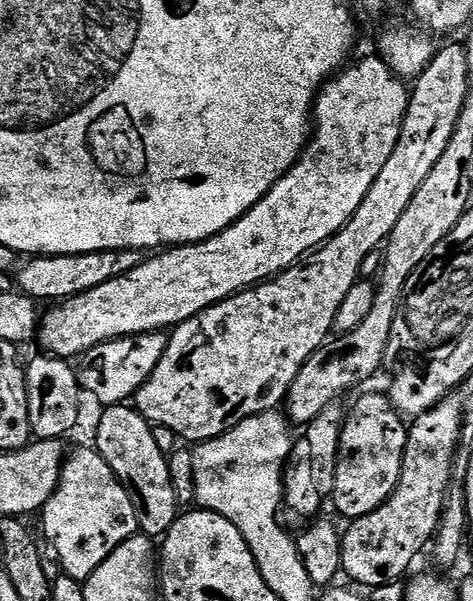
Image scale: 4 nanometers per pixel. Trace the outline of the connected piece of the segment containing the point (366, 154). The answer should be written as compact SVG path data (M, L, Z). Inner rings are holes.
M379 56L364 58L357 66L351 66L341 69L335 77L321 86L320 93L316 96L314 107L314 133L309 137L303 154L276 181L274 188L270 188L268 195L262 200L258 200L258 204L254 204L254 208L250 208L250 212L243 214L230 228L218 232L204 242L191 242L189 246L173 246L163 252L153 253L151 256L145 257L138 264L138 268L130 268L130 272L126 272L122 276L114 276L114 280L106 280L106 284L98 284L98 288L90 288L90 292L82 292L73 298L65 298L55 303L51 308L45 309L38 327L38 343L40 342L41 348L44 349L41 351L48 356L72 360L77 356L87 354L95 346L101 346L103 342L112 342L116 338L127 338L129 334L154 334L171 331L173 328L182 325L186 320L198 316L206 308L210 308L227 298L232 298L236 294L241 294L243 290L248 290L251 286L259 286L260 283L267 282L270 278L275 278L276 275L281 274L284 270L289 270L305 256L311 254L317 246L323 246L327 238L334 237L352 219L354 212L358 212L358 204L362 204L362 200L366 200L366 192L370 192L370 184L374 184L374 180L378 180L378 172L382 172L382 167L386 165L386 160L390 160L390 156L394 152L394 144L398 144L398 136L402 132L402 120L406 116L408 95L410 93L409 83L394 73L383 58Z

